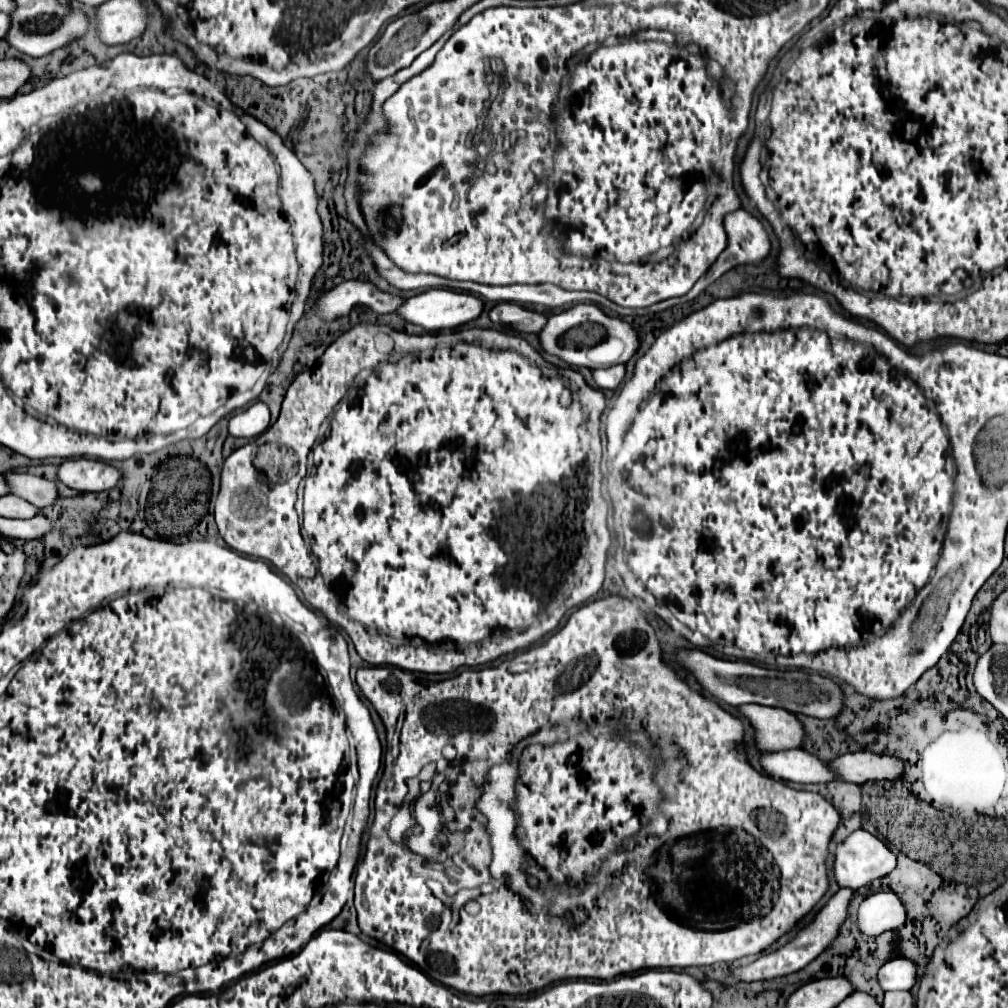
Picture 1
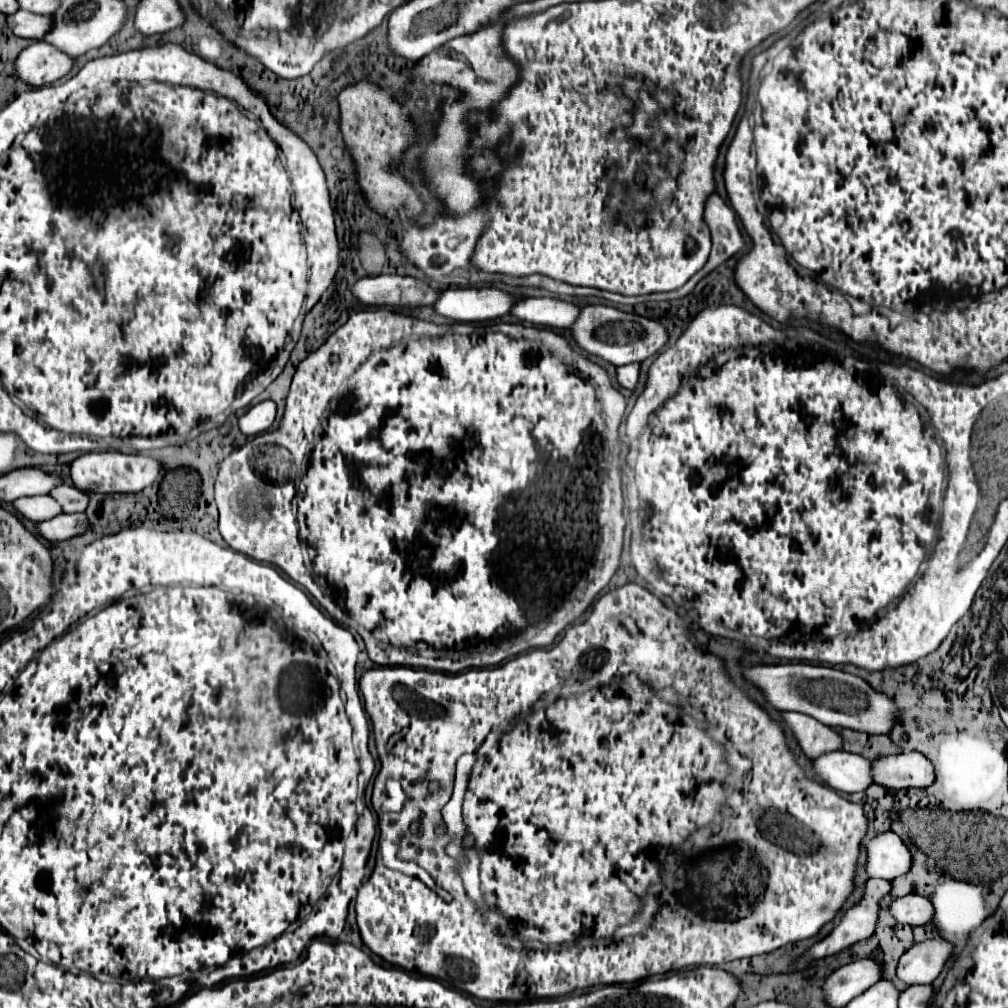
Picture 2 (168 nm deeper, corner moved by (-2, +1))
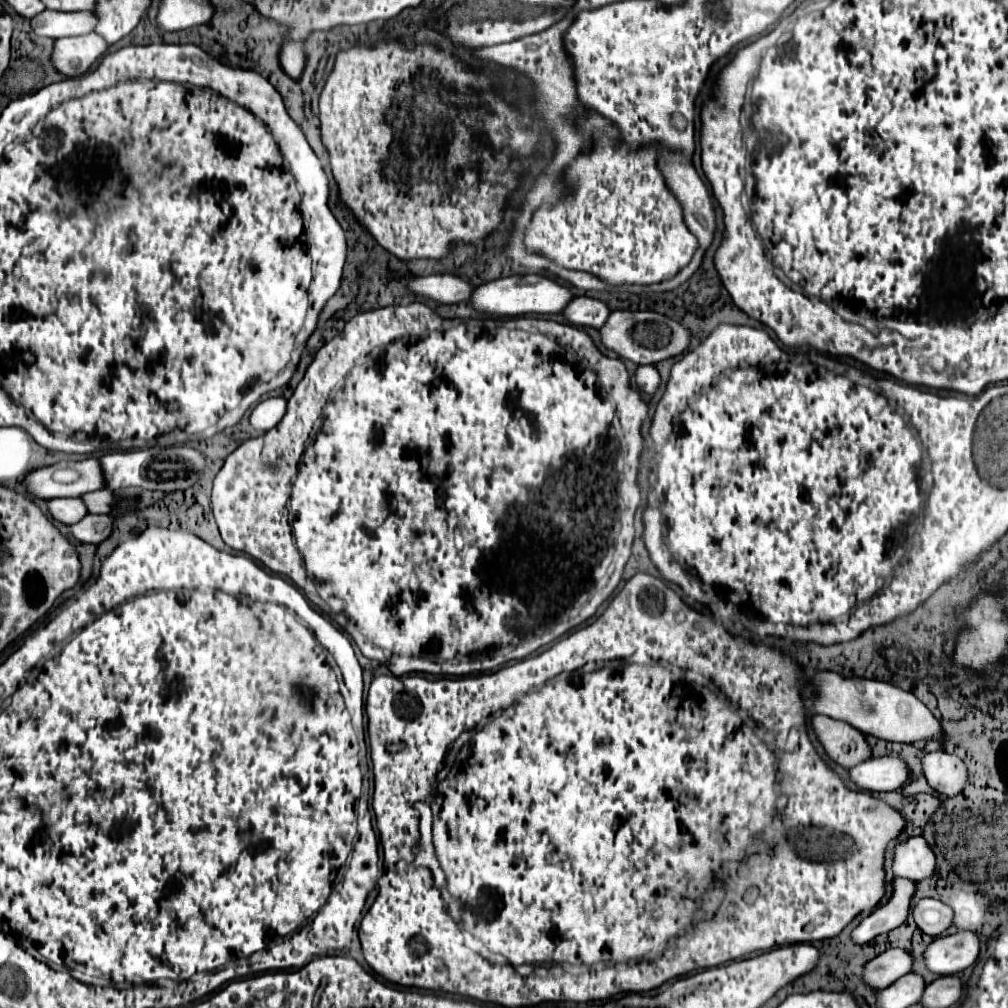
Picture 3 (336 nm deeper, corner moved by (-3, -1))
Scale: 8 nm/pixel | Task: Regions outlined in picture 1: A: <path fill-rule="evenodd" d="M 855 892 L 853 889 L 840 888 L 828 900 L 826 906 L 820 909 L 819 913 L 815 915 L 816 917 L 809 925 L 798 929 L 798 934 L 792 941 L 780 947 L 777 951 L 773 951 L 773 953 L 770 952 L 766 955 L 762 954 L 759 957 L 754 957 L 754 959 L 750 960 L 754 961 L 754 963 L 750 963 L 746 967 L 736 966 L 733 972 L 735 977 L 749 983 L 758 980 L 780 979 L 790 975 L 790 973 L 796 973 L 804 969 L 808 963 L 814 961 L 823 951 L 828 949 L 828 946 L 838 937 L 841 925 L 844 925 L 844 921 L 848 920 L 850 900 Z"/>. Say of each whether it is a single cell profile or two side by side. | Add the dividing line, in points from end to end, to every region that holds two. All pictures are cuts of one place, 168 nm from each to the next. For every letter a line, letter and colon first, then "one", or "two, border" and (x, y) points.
A: one

